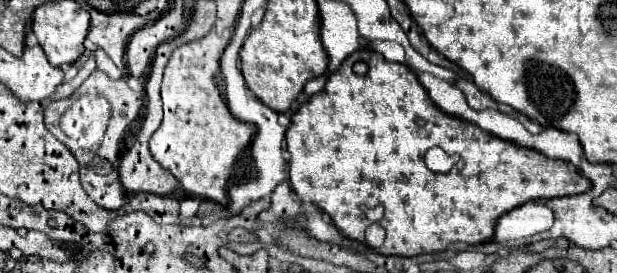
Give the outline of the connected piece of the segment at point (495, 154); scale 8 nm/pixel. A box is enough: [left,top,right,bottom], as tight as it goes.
[286,52,590,256]

